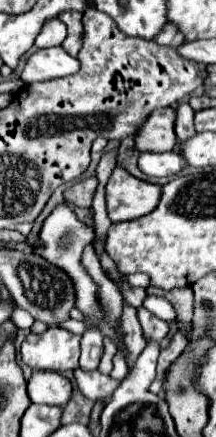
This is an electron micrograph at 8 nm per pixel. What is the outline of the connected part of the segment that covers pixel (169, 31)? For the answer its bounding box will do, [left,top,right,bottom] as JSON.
[155,23,185,47]

